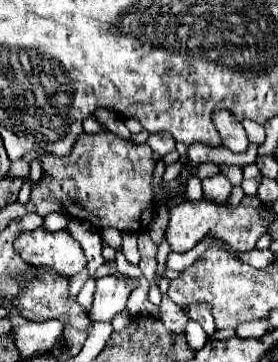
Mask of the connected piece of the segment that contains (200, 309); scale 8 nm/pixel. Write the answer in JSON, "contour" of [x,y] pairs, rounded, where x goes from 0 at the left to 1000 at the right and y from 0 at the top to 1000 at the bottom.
{"contour":[[[701,837],[701,843],[673,843],[658,848],[665,859],[665,876],[680,887],[709,887],[737,920],[759,931],[773,920],[773,892],[766,892],[766,870],[759,870],[759,843],[745,837]]]}

